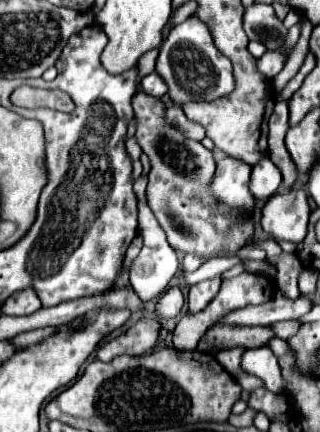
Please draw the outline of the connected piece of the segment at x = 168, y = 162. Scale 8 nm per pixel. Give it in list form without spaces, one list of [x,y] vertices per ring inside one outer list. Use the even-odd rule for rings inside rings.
[[[137,92],[131,104],[135,110],[135,118],[139,122],[139,146],[151,160],[147,200],[159,226],[165,230],[167,242],[173,246],[173,250],[183,254],[195,254],[203,260],[211,260],[221,256],[237,256],[241,248],[253,244],[253,214],[249,214],[245,222],[231,224],[229,218],[225,218],[225,210],[221,210],[221,206],[213,206],[209,198],[201,202],[201,194],[205,194],[205,186],[213,182],[213,174],[217,168],[213,152],[207,150],[201,142],[185,138],[177,128],[165,122],[165,104],[161,102],[161,98]]]

